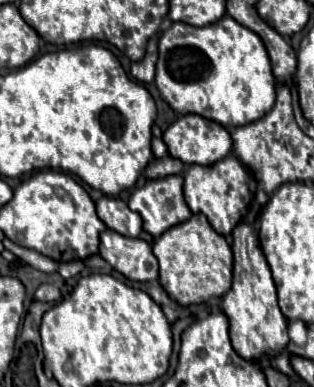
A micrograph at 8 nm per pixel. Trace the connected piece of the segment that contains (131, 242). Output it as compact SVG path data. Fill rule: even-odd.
M111 229L101 233L99 255L113 265L115 271L123 273L133 281L151 281L159 277L157 259L151 245L143 239L125 237Z

